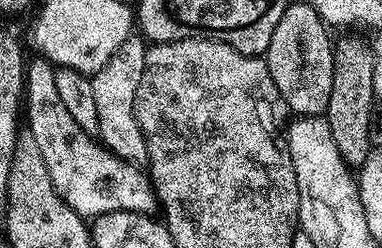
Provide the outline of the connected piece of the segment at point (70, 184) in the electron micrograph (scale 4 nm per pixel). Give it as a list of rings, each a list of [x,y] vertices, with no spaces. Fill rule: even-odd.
[[[37,58],[25,65],[24,68],[24,116],[28,119],[28,127],[40,145],[40,154],[44,157],[44,166],[48,166],[48,178],[52,178],[52,186],[56,186],[56,194],[72,210],[76,210],[83,218],[93,218],[105,212],[145,212],[153,213],[159,207],[158,197],[154,193],[149,175],[138,169],[137,163],[124,157],[117,156],[105,144],[99,142],[91,133],[86,132],[64,110],[64,102],[60,102],[60,94],[54,89],[54,68],[49,60]]]

